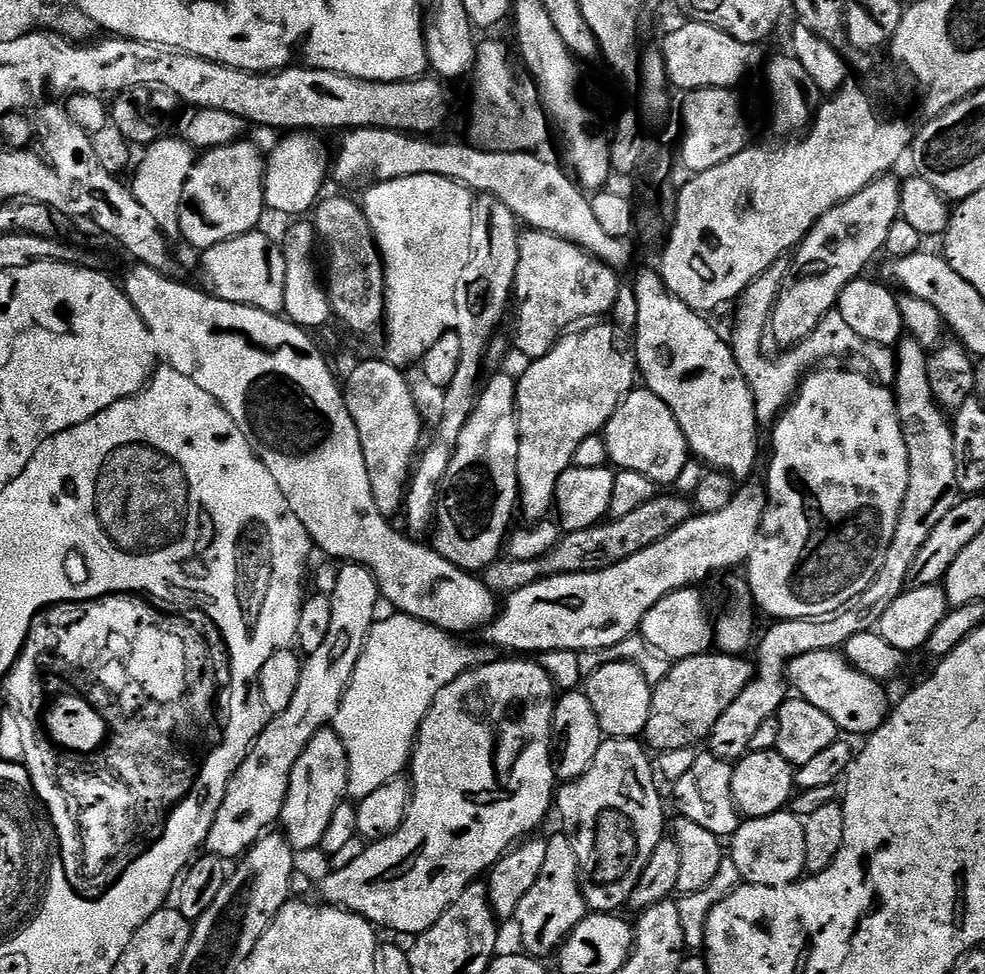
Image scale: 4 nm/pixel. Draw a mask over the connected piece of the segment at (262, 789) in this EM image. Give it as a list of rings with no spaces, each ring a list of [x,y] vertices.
[[[345,563],[339,571],[337,585],[330,596],[333,608],[330,628],[322,646],[308,654],[301,663],[298,690],[294,690],[290,706],[275,713],[252,741],[246,758],[230,778],[226,798],[222,798],[222,806],[214,818],[214,826],[210,826],[207,851],[213,856],[220,856],[225,862],[243,857],[271,829],[268,827],[279,821],[294,762],[302,758],[302,750],[306,750],[310,738],[329,727],[338,714],[338,706],[346,694],[354,666],[358,666],[366,638],[377,619],[376,603],[381,603],[382,597],[371,570],[360,564]]]

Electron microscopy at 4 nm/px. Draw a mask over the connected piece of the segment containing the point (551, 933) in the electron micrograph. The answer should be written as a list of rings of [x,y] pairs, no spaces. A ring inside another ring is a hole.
[[[559,835],[548,840],[546,863],[542,865],[542,874],[538,878],[538,882],[534,882],[534,886],[530,886],[526,898],[522,898],[522,902],[518,902],[518,910],[514,917],[514,924],[520,927],[520,940],[524,943],[523,951],[527,955],[537,958],[545,958],[544,956],[550,955],[551,952],[553,955],[564,943],[566,937],[582,923],[584,917],[590,912],[580,889],[581,878],[572,841],[567,835]]]

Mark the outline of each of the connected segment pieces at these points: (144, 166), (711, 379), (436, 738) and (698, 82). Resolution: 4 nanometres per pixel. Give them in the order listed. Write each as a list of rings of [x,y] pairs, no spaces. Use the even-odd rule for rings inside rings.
[[[163,136],[149,145],[140,164],[135,165],[134,178],[130,181],[130,189],[139,204],[158,223],[158,228],[167,240],[174,242],[181,237],[179,211],[183,200],[184,186],[196,161],[195,149],[179,137]]]
[[[644,268],[634,281],[638,318],[636,319],[636,367],[642,377],[643,387],[649,388],[670,410],[688,443],[688,451],[709,469],[725,472],[736,482],[744,482],[756,468],[756,455],[760,444],[756,441],[756,407],[750,386],[732,353],[732,345],[707,324],[701,313],[695,312],[664,285],[659,271]]]
[[[497,658],[492,664],[481,664],[478,668],[468,669],[458,678],[454,678],[454,682],[450,682],[450,686],[446,686],[446,690],[439,691],[438,698],[434,698],[434,702],[418,730],[416,743],[412,746],[410,761],[412,801],[402,826],[398,826],[398,830],[393,836],[369,843],[365,847],[364,853],[358,858],[354,858],[354,862],[350,862],[350,866],[329,871],[323,877],[323,880],[326,881],[326,898],[323,903],[331,906],[335,900],[342,900],[342,908],[345,908],[347,912],[365,916],[373,926],[385,924],[386,927],[393,928],[396,932],[419,934],[425,932],[430,926],[434,926],[434,922],[438,922],[438,918],[442,918],[444,911],[454,902],[458,902],[462,890],[477,883],[504,857],[509,848],[521,843],[525,838],[531,837],[535,833],[532,831],[547,818],[548,811],[550,813],[553,811],[554,793],[557,791],[558,781],[552,765],[552,715],[557,699],[558,689],[552,676],[532,658]]]
[[[684,22],[681,28],[676,28],[662,43],[664,64],[668,67],[668,78],[673,89],[684,88],[685,93],[696,92],[699,88],[731,88],[735,89],[748,76],[752,63],[760,56],[760,48],[754,44],[747,44],[730,34],[726,30],[718,30],[718,26]]]

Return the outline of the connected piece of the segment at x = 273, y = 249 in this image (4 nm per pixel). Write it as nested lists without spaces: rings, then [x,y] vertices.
[[[263,230],[230,237],[228,241],[202,252],[200,268],[208,279],[211,295],[219,300],[245,304],[263,312],[283,313],[286,294],[286,258],[281,245]]]

